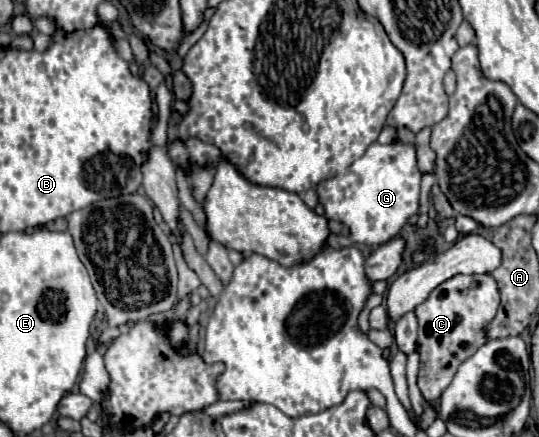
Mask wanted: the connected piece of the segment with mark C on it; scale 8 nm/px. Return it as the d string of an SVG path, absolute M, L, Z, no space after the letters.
M471 274L471 276L455 276L447 282L443 282L441 286L437 286L431 296L419 304L415 308L415 314L417 314L417 320L419 320L419 338L417 338L417 350L421 354L421 362L419 362L419 388L421 388L421 394L427 402L433 402L437 400L443 390L449 386L449 382L453 380L459 364L469 358L471 354L475 354L485 342L485 324L495 316L497 312L497 306L499 306L499 290L497 290L497 284L495 280L489 276L489 274Z

